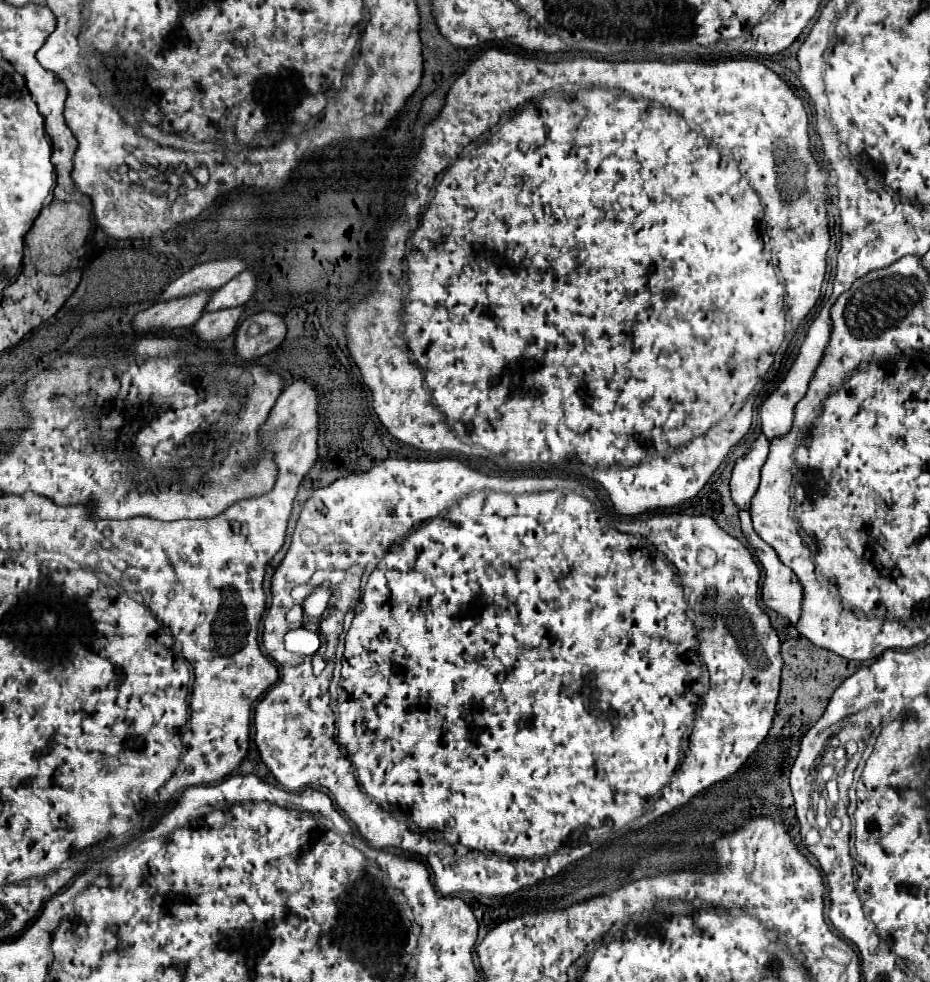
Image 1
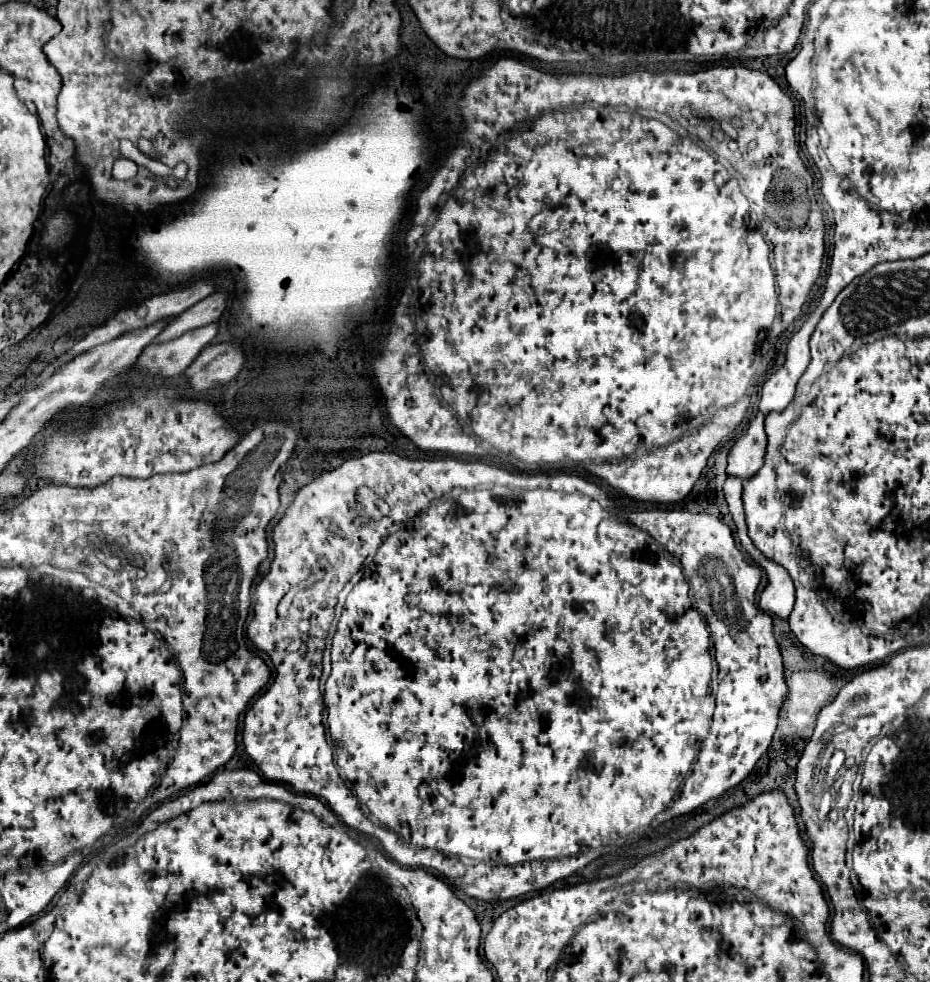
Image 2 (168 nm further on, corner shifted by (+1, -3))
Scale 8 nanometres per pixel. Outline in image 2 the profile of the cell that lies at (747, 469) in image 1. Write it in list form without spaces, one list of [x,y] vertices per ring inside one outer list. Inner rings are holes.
[[[757,412],[757,416],[749,422],[749,428],[745,430],[745,434],[741,434],[733,442],[729,450],[727,474],[733,474],[745,480],[763,466],[763,456],[765,456],[765,446],[767,446],[763,418],[765,418],[763,412]]]

